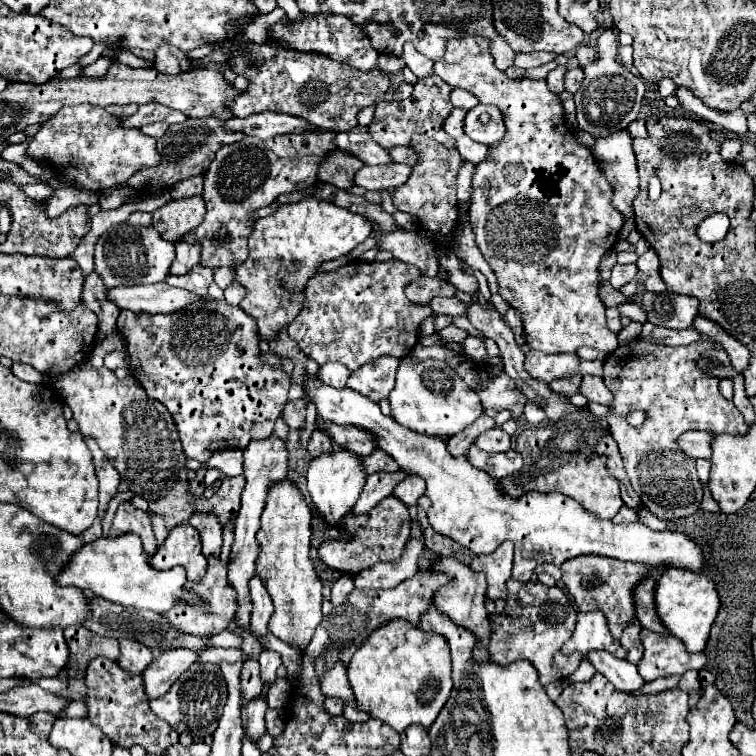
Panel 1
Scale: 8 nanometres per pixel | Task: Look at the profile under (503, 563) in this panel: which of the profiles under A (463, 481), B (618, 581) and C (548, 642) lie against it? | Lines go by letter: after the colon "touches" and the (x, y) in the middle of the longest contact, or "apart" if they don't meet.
A: touches (497, 547)
B: apart
C: touches (506, 587)

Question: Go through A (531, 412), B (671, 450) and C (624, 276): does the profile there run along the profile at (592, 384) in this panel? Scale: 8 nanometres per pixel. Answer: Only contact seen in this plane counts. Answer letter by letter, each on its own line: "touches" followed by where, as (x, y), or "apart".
A: apart
B: touches (609, 390)
C: apart

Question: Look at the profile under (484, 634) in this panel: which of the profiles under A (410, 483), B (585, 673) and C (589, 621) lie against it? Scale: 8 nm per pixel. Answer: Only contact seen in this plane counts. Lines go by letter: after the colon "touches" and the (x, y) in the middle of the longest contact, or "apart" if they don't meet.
A: apart
B: apart
C: apart

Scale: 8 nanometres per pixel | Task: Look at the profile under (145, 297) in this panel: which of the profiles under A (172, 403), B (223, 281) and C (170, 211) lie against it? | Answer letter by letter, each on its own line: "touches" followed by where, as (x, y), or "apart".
A: touches (162, 312)
B: apart
C: apart

